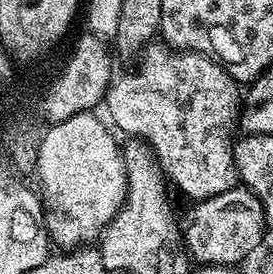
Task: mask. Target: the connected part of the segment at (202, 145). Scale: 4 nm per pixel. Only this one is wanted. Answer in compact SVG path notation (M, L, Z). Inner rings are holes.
M151 42L141 49L140 54L142 57L131 72L119 71L110 81L104 108L110 111L112 124L114 119L113 127L119 133L122 131L130 136L139 136L147 144L145 147L152 153L165 179L173 187L175 184L184 195L191 196L191 201L207 200L235 187L238 172L234 168L230 123L233 120L235 123L240 110L239 81L231 78L221 64L209 56L201 56L199 52L172 50L171 45L165 42ZM170 88L190 88L190 92L174 97Z

